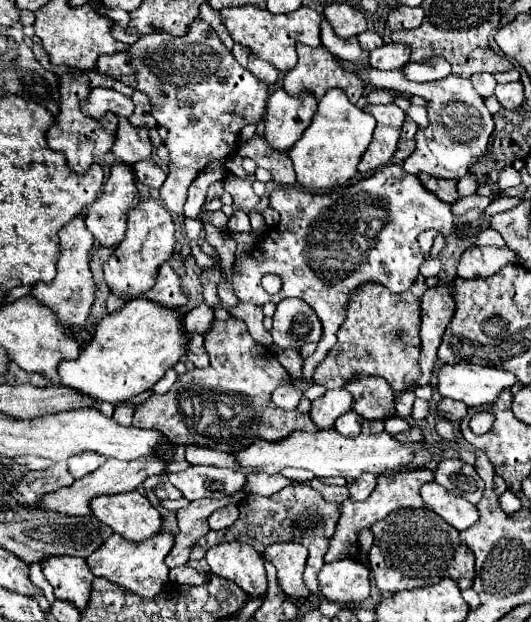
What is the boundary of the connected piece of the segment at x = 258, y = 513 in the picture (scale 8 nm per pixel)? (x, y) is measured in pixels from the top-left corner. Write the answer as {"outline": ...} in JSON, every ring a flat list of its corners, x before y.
{"outline":[[293,483,289,487,285,487,283,491,269,495,269,497,259,497,259,495,249,495,245,501,241,501,239,505,239,519,225,531,217,533,217,531,209,531,201,541,197,541,197,545,191,549,191,559,203,559,207,549,223,543,223,541,239,541,239,543,249,543,253,545,259,553,265,551,265,547,269,547,271,543,277,541,287,541,287,527,309,527,309,529,301,529,295,533,293,541,301,543,309,549,309,559,307,559,307,567,305,567,305,585,311,593,319,593,319,585,317,585,317,573,319,569,325,565,323,555,329,547,329,539,335,533,337,521,341,517,341,503,329,503,321,497,319,491,311,489,309,485,303,483]]}

